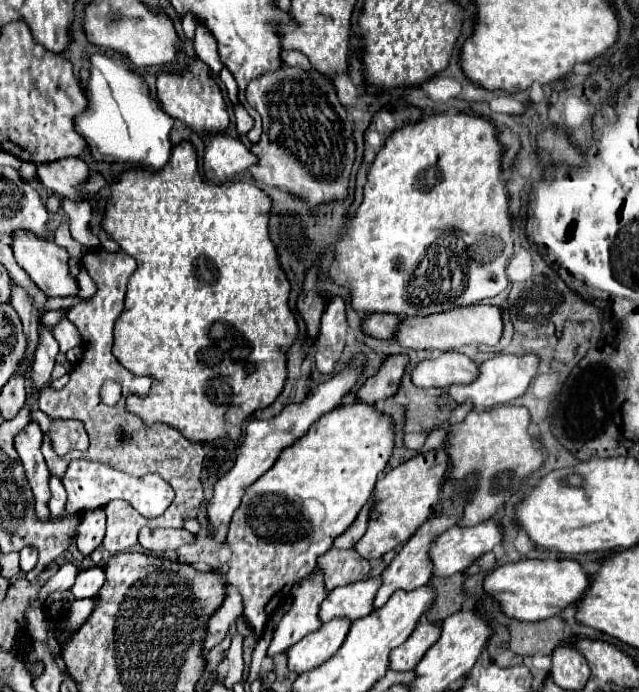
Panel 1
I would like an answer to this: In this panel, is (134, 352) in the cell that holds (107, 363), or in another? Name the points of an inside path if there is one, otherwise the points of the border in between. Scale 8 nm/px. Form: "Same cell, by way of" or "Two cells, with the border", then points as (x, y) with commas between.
Two cells, with the border (125, 299), (125, 309), (117, 322), (115, 322), (112, 351), (115, 358), (129, 372), (139, 376), (151, 375), (154, 378), (153, 385), (149, 390)

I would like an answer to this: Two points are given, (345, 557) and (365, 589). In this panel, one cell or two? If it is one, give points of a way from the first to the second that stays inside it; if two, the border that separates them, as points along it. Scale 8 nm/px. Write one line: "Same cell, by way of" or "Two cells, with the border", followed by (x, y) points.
Two cells, with the border (328, 591), (334, 590), (338, 587), (346, 586), (347, 584), (351, 584), (351, 582), (358, 582), (359, 580), (364, 580), (368, 577)

